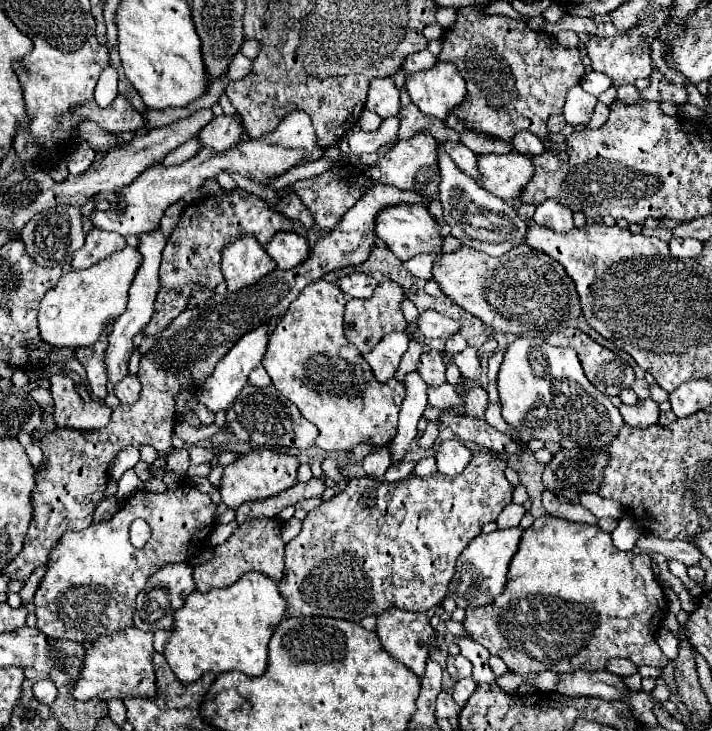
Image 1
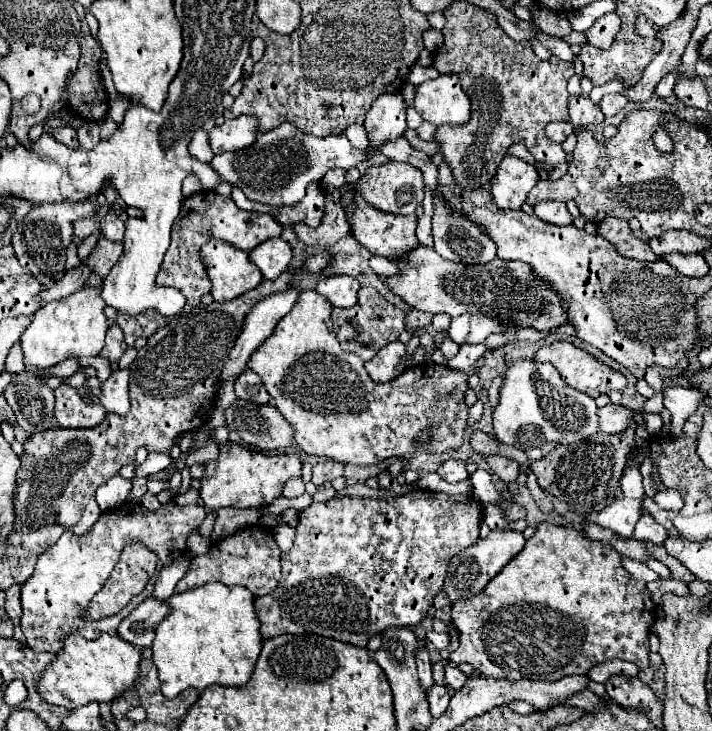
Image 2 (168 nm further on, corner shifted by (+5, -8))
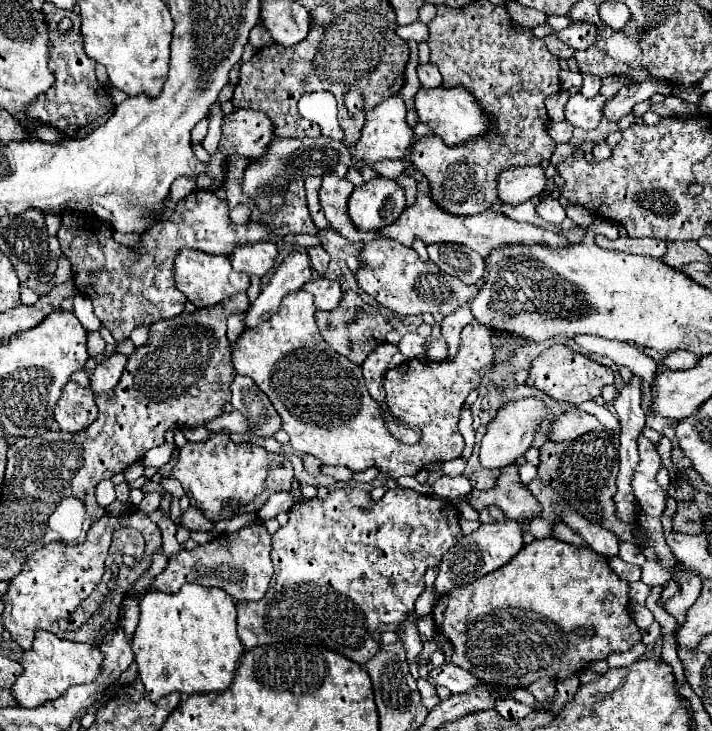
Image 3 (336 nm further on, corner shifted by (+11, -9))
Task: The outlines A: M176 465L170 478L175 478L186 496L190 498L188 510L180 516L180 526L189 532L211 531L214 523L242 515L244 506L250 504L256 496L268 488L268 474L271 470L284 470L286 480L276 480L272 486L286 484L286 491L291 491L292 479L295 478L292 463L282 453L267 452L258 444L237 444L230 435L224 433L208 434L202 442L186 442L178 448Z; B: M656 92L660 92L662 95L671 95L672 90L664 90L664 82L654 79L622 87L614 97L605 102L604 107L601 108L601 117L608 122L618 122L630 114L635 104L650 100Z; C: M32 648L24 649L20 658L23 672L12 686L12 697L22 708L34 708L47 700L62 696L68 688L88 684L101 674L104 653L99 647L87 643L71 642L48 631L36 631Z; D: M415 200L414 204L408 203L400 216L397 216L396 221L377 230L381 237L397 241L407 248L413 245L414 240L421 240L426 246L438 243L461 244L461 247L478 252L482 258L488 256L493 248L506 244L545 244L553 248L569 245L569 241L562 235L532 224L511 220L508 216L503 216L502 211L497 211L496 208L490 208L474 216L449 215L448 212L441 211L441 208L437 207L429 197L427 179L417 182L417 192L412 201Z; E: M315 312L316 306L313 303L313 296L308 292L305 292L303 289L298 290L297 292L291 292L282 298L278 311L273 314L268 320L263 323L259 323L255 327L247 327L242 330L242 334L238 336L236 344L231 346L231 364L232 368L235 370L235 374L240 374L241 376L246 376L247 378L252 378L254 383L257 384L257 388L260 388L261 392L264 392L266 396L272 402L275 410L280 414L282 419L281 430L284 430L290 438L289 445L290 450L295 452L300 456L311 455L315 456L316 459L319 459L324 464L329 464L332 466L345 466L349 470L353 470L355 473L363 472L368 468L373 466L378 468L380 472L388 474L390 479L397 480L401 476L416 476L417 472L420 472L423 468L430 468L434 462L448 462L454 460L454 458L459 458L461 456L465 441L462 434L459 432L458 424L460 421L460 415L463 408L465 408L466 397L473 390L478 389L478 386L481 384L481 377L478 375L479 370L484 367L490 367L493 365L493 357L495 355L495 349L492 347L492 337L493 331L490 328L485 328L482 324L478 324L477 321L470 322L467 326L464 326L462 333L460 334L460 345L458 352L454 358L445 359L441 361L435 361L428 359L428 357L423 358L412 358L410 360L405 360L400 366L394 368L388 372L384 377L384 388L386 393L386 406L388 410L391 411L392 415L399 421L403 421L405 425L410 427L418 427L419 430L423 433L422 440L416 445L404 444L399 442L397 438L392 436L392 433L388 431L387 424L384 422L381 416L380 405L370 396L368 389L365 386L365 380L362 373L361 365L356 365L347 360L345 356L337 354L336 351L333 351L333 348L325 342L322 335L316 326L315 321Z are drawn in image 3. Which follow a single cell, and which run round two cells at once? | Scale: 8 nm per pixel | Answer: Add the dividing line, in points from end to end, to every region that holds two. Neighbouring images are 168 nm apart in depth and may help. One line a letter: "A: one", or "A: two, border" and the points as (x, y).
A: two, border (190, 506), (197, 507), (213, 523)
B: one
C: one
D: one
E: one

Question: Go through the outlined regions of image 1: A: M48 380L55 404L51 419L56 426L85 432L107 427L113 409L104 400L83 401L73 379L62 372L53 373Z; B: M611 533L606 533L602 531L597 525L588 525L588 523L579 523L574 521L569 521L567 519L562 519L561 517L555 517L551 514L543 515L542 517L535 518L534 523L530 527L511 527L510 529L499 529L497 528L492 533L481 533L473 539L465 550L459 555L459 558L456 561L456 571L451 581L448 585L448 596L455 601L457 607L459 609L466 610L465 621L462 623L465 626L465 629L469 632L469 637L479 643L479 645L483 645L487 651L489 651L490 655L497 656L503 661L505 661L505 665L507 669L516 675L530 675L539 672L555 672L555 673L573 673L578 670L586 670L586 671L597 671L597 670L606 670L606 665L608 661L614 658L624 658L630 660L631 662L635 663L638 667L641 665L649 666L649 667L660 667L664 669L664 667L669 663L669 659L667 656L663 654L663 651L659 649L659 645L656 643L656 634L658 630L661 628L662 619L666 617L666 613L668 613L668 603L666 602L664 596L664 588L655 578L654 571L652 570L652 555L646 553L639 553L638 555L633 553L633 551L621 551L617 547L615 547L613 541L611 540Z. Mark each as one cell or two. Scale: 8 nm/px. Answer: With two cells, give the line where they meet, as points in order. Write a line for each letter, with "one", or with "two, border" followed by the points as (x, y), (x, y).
A: one
B: two, border (525, 528), (509, 561), (506, 582), (501, 592), (487, 604), (465, 609)

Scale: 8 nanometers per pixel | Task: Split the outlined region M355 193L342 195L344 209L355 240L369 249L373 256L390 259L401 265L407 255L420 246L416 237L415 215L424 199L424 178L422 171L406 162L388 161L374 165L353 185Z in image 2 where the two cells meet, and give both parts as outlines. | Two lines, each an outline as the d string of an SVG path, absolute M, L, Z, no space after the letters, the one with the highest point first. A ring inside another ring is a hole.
M390 160L382 165L374 165L353 186L355 193L360 194L367 203L380 211L395 215L415 214L424 199L422 171L406 162Z
M357 193L342 195L341 205L353 231L355 240L361 246L369 249L373 256L390 259L394 264L401 265L406 261L407 255L420 246L420 241L416 237L418 218L415 214L395 215L380 211L373 207L372 204L367 203Z

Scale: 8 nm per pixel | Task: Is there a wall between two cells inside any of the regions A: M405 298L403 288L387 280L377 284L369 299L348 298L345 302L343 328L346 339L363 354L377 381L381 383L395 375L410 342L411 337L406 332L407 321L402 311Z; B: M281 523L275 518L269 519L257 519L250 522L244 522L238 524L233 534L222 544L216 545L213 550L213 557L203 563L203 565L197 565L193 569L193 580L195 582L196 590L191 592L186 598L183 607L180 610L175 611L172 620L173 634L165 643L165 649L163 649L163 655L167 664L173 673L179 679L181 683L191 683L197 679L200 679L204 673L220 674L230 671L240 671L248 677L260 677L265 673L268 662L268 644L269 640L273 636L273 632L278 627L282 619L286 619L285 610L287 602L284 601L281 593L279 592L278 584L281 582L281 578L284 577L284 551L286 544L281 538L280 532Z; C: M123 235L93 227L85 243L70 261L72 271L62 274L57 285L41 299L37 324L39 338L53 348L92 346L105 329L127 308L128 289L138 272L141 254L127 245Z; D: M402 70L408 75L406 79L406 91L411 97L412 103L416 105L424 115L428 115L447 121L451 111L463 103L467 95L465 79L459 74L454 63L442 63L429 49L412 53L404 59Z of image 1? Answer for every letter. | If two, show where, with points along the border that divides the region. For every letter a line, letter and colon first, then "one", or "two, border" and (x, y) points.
A: two, border (405, 332), (392, 331), (388, 333), (371, 350), (363, 355)
B: two, border (278, 583), (265, 574), (250, 571), (226, 586), (210, 588), (204, 592), (196, 590)
C: two, border (127, 245), (108, 254), (87, 268), (73, 270)
D: two, border (437, 59), (436, 63), (430, 68), (408, 74)

